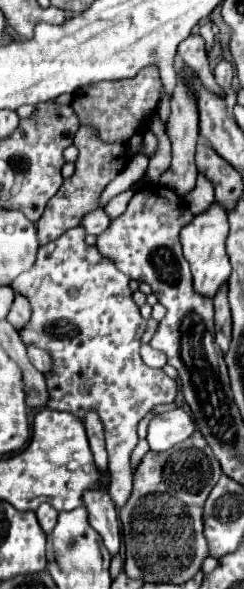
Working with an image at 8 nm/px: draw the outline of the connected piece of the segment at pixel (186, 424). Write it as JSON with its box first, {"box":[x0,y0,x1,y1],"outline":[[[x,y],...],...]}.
{"box":[148,408,194,452],"outline":[[[182,408],[154,416],[148,426],[148,444],[152,452],[164,452],[184,442],[194,432],[194,420]]]}

